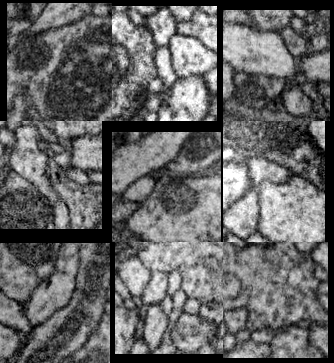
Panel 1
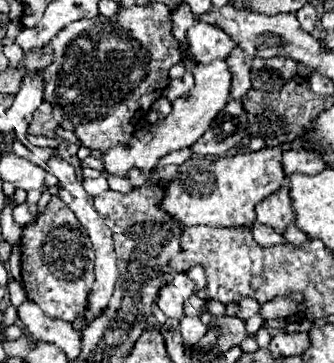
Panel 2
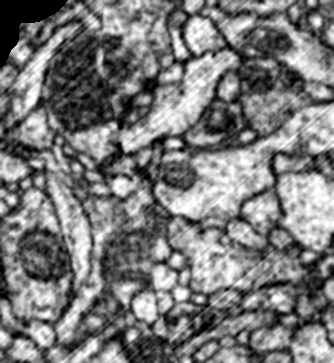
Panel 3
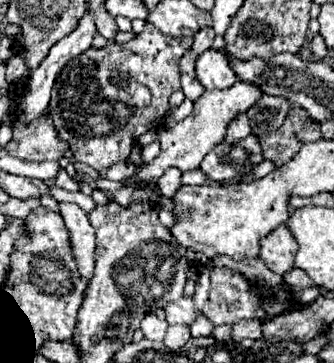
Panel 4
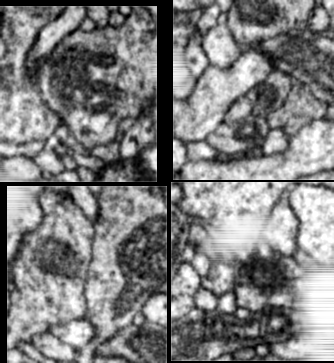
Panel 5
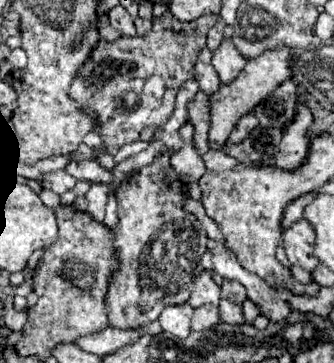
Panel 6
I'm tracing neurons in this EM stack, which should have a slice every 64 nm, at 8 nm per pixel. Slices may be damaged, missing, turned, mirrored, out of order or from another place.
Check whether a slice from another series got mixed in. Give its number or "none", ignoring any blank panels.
none

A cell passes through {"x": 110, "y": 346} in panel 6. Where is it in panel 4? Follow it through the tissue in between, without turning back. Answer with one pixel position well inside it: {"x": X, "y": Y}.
{"x": 61, "y": 353}

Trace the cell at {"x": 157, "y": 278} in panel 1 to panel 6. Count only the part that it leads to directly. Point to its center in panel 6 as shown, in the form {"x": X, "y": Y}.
{"x": 206, "y": 292}

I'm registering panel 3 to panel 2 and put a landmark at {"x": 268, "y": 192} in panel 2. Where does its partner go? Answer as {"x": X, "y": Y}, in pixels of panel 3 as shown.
{"x": 248, "y": 190}

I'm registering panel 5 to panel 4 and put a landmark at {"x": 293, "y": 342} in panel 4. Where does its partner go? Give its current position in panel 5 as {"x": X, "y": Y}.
{"x": 288, "y": 318}

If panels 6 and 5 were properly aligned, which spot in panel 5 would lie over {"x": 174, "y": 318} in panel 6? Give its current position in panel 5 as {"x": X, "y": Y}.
{"x": 161, "y": 311}

